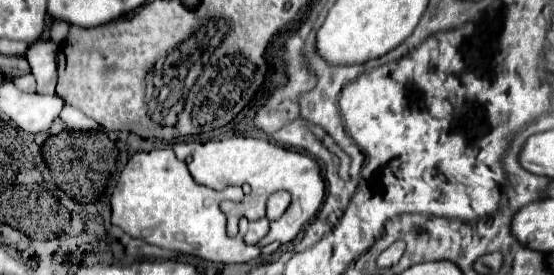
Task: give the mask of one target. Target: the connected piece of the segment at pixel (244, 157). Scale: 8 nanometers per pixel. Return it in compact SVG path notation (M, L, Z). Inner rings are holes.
M229 137L223 141L199 143L193 147L189 173L193 175L195 183L211 187L215 191L221 191L229 185L239 185L239 187L245 183L251 185L251 195L247 195L241 203L231 203L231 201L221 203L221 211L227 217L227 235L229 237L237 235L239 217L245 217L247 221L265 217L265 201L269 195L273 195L277 191L287 191L291 195L291 203L289 203L287 211L283 213L283 217L279 221L273 221L269 225L269 233L257 243L259 247L265 247L273 241L279 241L279 243L293 241L297 237L297 233L303 229L303 225L317 215L317 211L325 199L325 183L321 179L319 165L305 153L283 149L265 139Z

